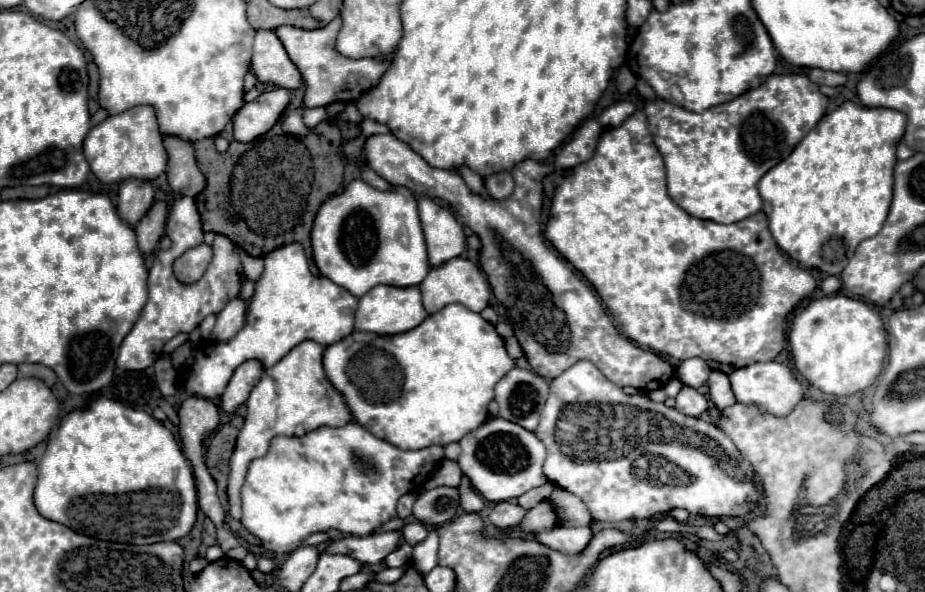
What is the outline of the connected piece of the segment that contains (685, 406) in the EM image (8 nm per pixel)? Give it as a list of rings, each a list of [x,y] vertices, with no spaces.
[[[683,388],[675,400],[675,408],[685,416],[701,416],[703,412],[707,412],[707,398],[699,394],[695,388]]]

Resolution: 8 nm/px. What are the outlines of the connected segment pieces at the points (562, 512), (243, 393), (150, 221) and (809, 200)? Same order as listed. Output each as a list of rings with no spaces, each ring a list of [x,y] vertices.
[[[559,486],[553,488],[551,496],[547,498],[557,514],[557,522],[561,526],[587,526],[593,522],[587,506],[567,490],[561,490]]]
[[[249,360],[245,364],[241,364],[233,378],[229,380],[225,392],[221,394],[221,410],[227,414],[233,414],[251,394],[253,386],[261,380],[263,374],[263,366],[257,360]]]
[[[157,202],[151,206],[151,210],[143,216],[143,220],[135,226],[137,234],[137,244],[143,256],[153,254],[157,248],[163,230],[165,230],[165,218],[167,218],[167,206],[163,202]]]
[[[845,102],[843,106],[839,106],[837,110],[833,110],[831,114],[825,114],[819,124],[797,144],[797,148],[785,158],[781,160],[777,166],[773,166],[757,184],[759,188],[759,194],[763,198],[763,212],[769,220],[769,230],[771,230],[771,236],[775,238],[775,242],[779,244],[779,248],[783,252],[787,252],[793,260],[797,260],[801,266],[805,268],[815,268],[815,270],[821,270],[825,274],[833,274],[833,276],[839,276],[841,270],[845,268],[845,262],[849,262],[849,258],[853,258],[853,252],[857,248],[859,242],[875,236],[885,218],[887,218],[887,212],[889,212],[889,206],[891,206],[891,192],[893,192],[893,166],[897,162],[895,158],[895,148],[897,144],[901,142],[903,138],[903,132],[905,132],[905,122],[907,118],[897,112],[897,110],[889,110],[889,108],[865,108],[861,104],[853,104],[853,102]]]

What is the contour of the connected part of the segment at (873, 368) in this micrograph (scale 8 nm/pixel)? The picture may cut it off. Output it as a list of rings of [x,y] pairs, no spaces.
[[[835,294],[835,296],[823,296],[819,300],[813,300],[801,314],[793,318],[793,324],[789,330],[789,346],[791,346],[797,372],[811,386],[831,396],[849,396],[871,386],[879,376],[887,354],[887,334],[885,334],[881,316],[867,302]]]

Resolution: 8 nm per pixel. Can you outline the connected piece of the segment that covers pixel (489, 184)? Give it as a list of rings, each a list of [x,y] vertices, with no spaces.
[[[499,172],[499,174],[491,174],[485,178],[485,188],[489,192],[491,198],[495,200],[505,200],[511,196],[513,192],[513,178],[509,172]]]

